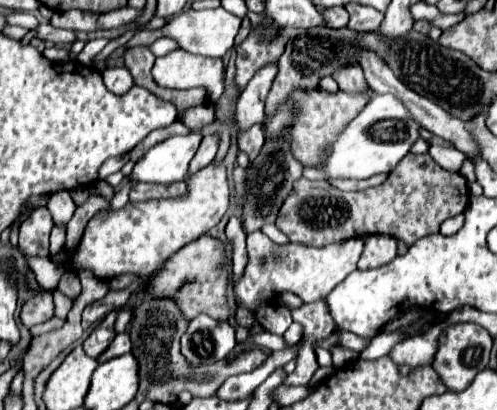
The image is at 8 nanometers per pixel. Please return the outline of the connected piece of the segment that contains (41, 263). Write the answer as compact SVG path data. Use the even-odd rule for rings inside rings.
M30 257L25 259L36 276L40 286L52 292L56 289L65 269L56 265L49 257Z

